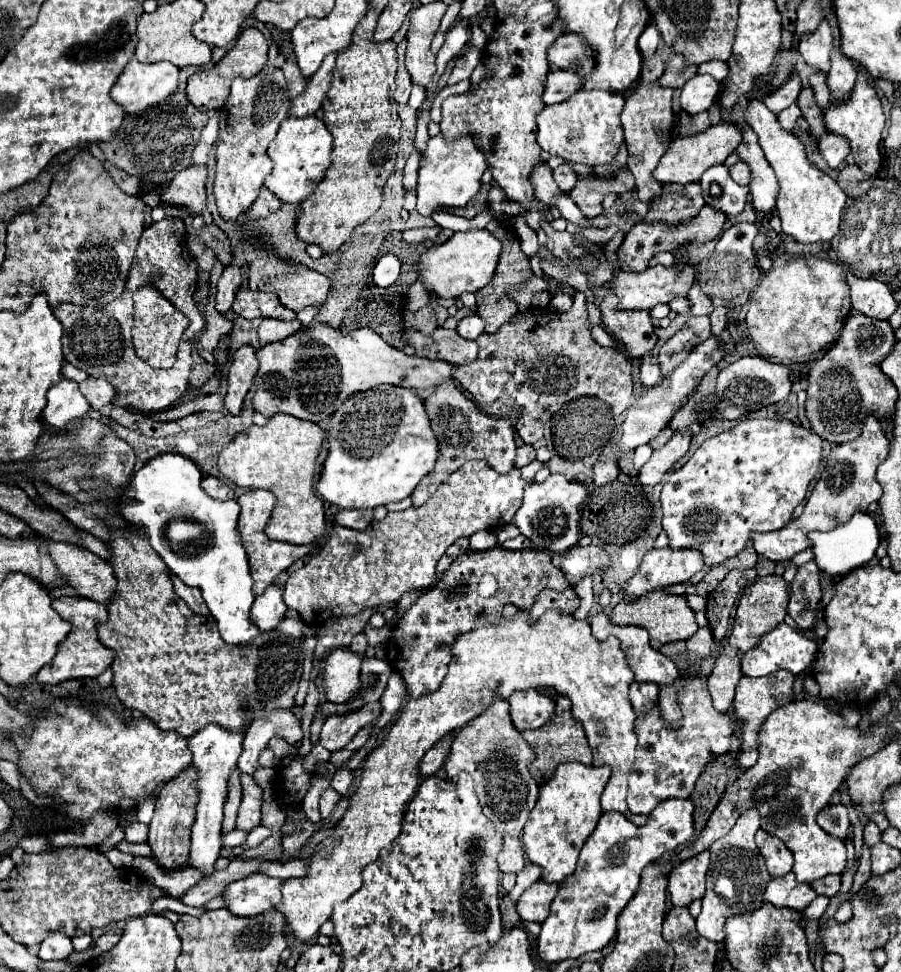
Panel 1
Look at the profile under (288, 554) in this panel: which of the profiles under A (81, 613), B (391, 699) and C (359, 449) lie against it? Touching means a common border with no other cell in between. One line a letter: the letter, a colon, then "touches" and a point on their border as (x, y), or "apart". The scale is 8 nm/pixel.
A: apart
B: apart
C: apart

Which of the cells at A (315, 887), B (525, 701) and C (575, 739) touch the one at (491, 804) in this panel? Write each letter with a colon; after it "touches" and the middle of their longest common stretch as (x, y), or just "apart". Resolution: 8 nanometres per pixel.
A: touches (483, 710)
B: touches (511, 718)
C: touches (532, 761)

